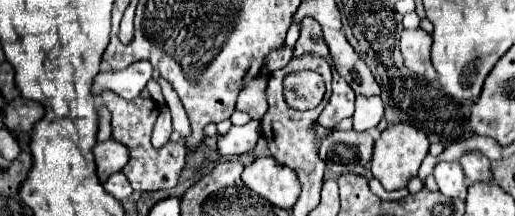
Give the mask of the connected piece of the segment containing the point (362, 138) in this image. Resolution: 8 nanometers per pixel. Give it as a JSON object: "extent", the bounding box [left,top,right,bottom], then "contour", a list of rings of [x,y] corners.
{"extent":[320,131,374,175],"contour":[[[332,131],[320,143],[320,157],[328,169],[342,175],[354,165],[366,165],[372,157],[374,141],[368,133],[356,131]]]}

